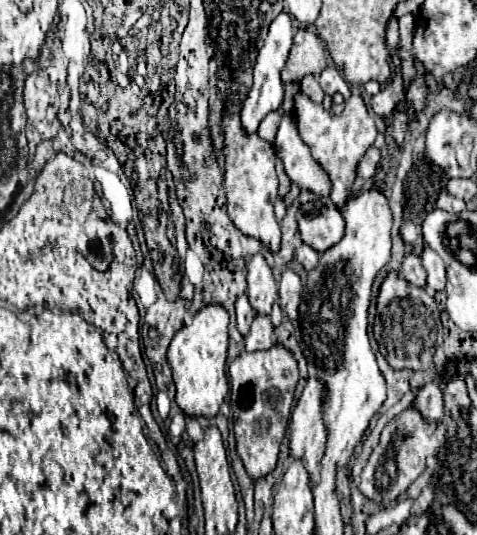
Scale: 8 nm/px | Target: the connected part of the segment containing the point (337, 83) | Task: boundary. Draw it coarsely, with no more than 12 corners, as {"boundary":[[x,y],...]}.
{"boundary":[[326,66],[318,82],[326,94],[350,96],[346,80],[332,66]]}

